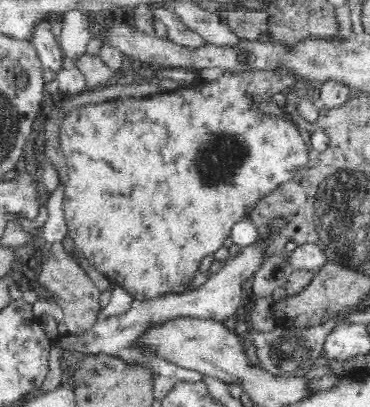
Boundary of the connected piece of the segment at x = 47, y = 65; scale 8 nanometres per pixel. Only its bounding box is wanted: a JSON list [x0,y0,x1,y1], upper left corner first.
[32,21,64,74]

